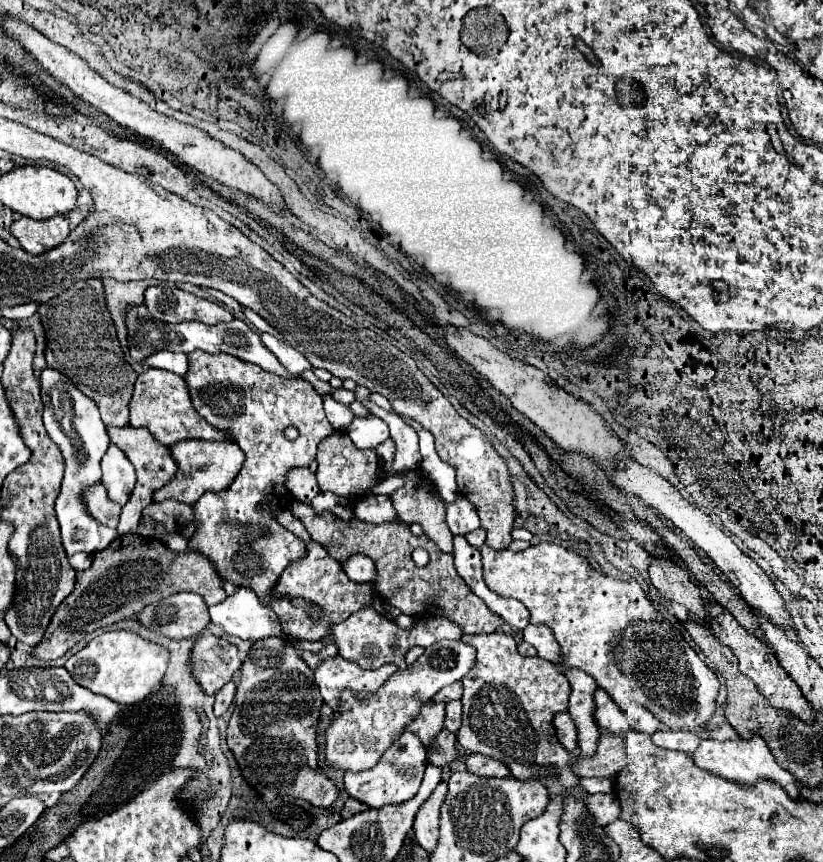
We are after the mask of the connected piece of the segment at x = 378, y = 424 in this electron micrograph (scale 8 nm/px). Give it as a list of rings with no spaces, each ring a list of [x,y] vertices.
[[[355,417],[347,429],[349,439],[357,449],[377,449],[389,439],[389,429],[379,417]]]

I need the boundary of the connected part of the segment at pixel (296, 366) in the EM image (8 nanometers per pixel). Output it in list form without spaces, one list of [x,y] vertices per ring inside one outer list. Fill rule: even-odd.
[[[261,333],[261,341],[263,345],[279,359],[279,363],[289,371],[289,373],[301,373],[303,369],[311,369],[309,361],[299,355],[299,351],[295,351],[291,345],[285,345],[281,341],[277,341],[273,335],[269,333]]]

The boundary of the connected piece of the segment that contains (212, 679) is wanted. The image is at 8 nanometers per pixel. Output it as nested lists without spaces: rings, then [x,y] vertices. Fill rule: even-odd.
[[[205,633],[195,641],[193,665],[203,691],[207,691],[207,695],[215,695],[239,671],[241,657],[235,645]]]

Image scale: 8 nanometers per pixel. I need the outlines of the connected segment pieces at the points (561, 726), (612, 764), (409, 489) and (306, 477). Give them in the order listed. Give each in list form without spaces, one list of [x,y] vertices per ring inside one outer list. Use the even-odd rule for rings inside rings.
[[[567,711],[557,713],[555,719],[553,719],[553,723],[555,723],[557,737],[559,737],[561,745],[573,753],[573,749],[577,749],[579,745],[577,745],[577,727],[575,727],[571,715]]]
[[[601,733],[599,751],[595,757],[579,757],[575,769],[581,777],[615,777],[627,763],[623,753],[623,737]]]
[[[417,471],[417,477],[415,477],[413,481],[407,481],[401,489],[393,491],[393,493],[391,493],[393,507],[395,507],[395,511],[399,513],[399,517],[401,517],[405,523],[421,523],[423,529],[425,529],[425,535],[427,535],[429,539],[433,539],[441,551],[452,553],[453,534],[446,523],[446,508],[439,501],[435,501],[435,499],[431,497],[431,493],[427,493],[427,489],[423,489],[423,481],[427,481],[427,479],[423,477],[421,471]]]
[[[293,467],[287,473],[285,487],[297,501],[303,501],[303,503],[311,503],[315,499],[315,495],[319,493],[315,475],[313,475],[313,471],[309,467],[299,467],[299,469]]]

